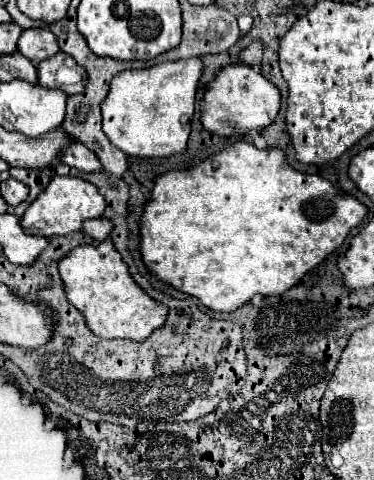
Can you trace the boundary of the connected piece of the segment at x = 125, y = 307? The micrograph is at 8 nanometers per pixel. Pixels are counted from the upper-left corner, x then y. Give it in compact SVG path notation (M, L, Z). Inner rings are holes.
M107 238L99 244L83 244L59 260L59 276L67 294L67 302L75 306L87 322L87 328L99 338L145 340L167 320L167 308L149 298L129 276L121 254Z

